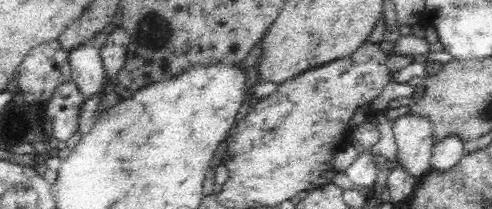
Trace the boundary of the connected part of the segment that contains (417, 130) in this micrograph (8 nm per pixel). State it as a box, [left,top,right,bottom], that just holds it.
[392,115,434,180]

